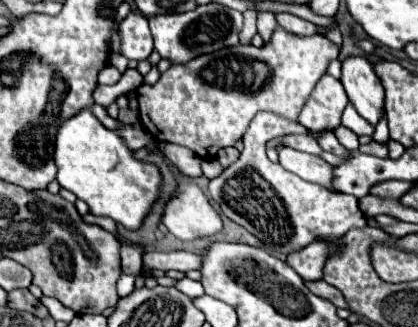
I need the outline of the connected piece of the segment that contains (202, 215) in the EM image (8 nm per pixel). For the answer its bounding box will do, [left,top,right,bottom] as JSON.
[162,179,224,241]

